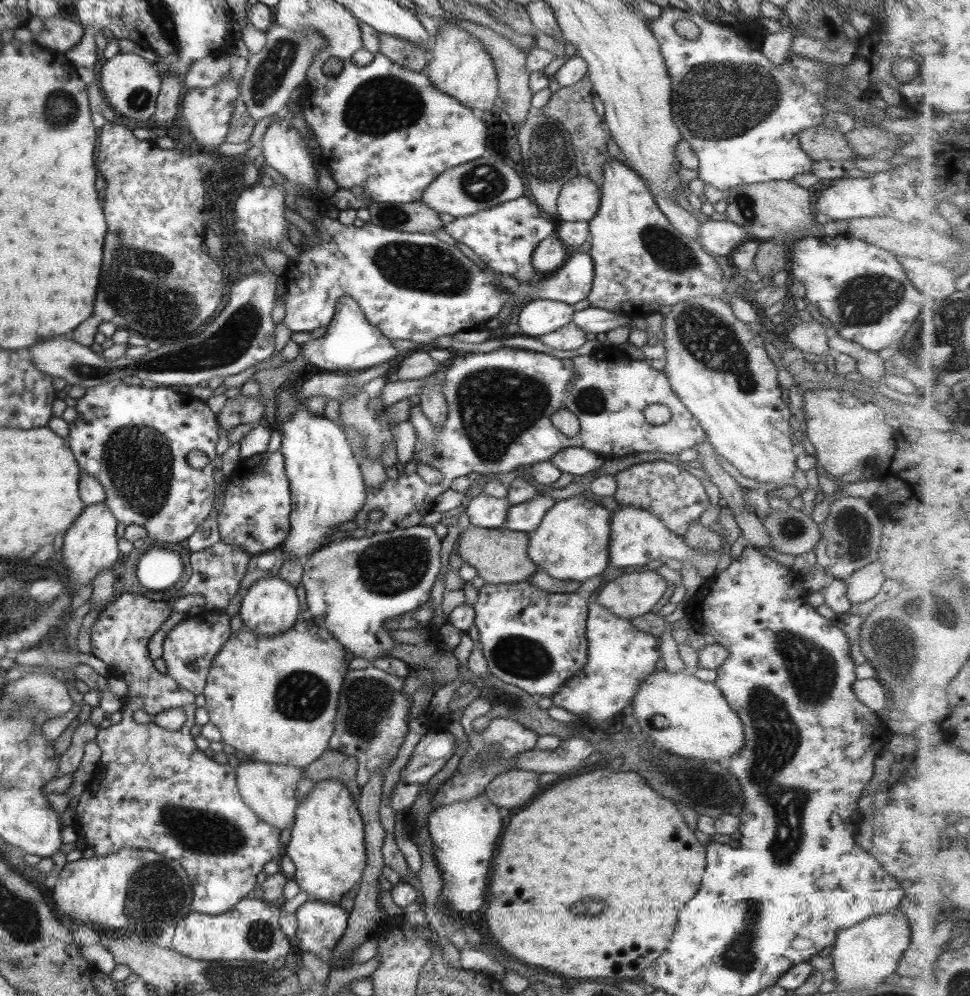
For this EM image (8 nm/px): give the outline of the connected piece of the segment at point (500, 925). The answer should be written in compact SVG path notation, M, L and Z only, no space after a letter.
M613 766L606 769L582 773L582 776L568 778L552 790L544 792L538 800L534 800L526 810L518 812L500 840L498 854L491 864L491 879L488 879L486 898L486 922L492 936L500 942L504 950L514 954L524 964L550 968L552 974L562 978L634 978L666 951L674 937L678 922L678 913L687 901L692 900L698 892L702 874L706 871L707 848L698 841L679 808L662 797L646 784L638 772L620 772Z

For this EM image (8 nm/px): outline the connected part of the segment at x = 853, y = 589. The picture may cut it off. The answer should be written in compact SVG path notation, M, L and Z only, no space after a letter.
M876 560L844 576L847 586L847 597L851 604L866 602L880 592L885 581L882 562Z

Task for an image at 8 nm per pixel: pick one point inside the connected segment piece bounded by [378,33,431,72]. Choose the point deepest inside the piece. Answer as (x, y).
(400, 51)

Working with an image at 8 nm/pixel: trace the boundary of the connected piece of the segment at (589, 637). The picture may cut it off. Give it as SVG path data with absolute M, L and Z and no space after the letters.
M596 601L588 607L586 640L586 665L550 697L553 706L584 718L595 730L596 724L604 724L615 715L620 716L622 709L630 706L630 698L634 698L634 692L638 692L638 684L642 684L642 680L646 680L646 676L650 676L650 672L654 672L658 666L661 640L638 630L630 619L614 616Z

